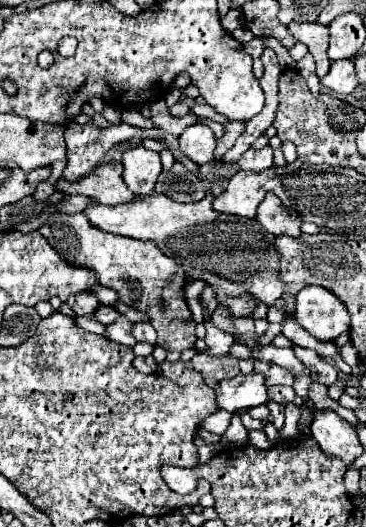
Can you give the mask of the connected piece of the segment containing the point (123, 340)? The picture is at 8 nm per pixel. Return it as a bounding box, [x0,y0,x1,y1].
[104,316,136,348]

